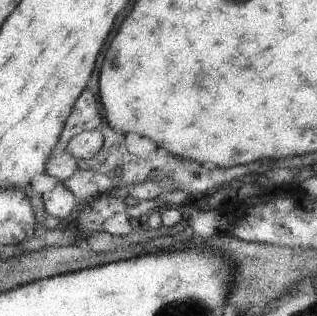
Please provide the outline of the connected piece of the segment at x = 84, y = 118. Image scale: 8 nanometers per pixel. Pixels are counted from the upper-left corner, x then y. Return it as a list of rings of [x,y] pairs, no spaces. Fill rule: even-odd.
[[[86,87],[86,90],[78,98],[64,130],[62,130],[60,142],[56,145],[55,150],[63,153],[64,150],[67,150],[70,140],[73,140],[81,132],[98,129],[103,118],[104,114],[100,114],[100,104],[98,104],[96,94],[92,92],[92,88]]]

